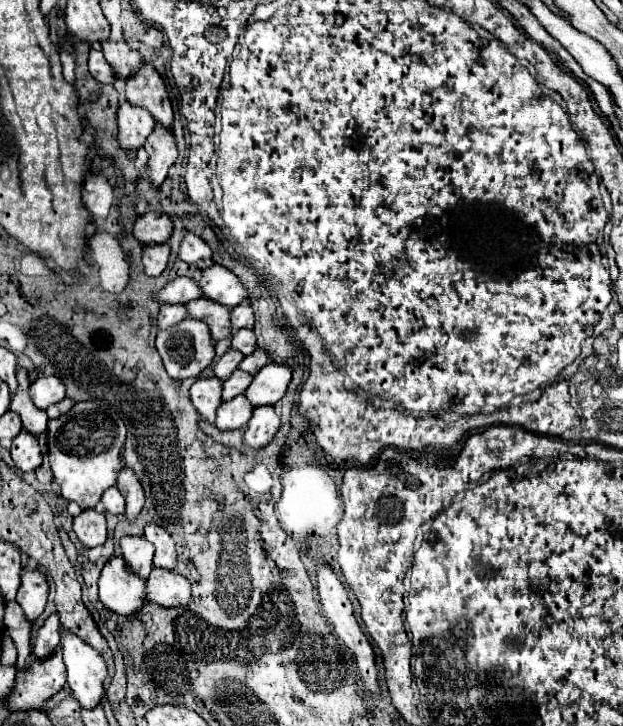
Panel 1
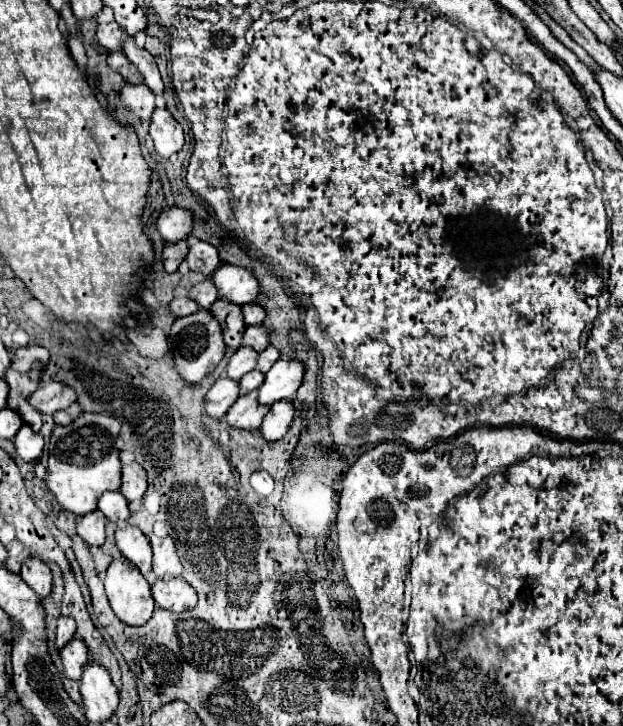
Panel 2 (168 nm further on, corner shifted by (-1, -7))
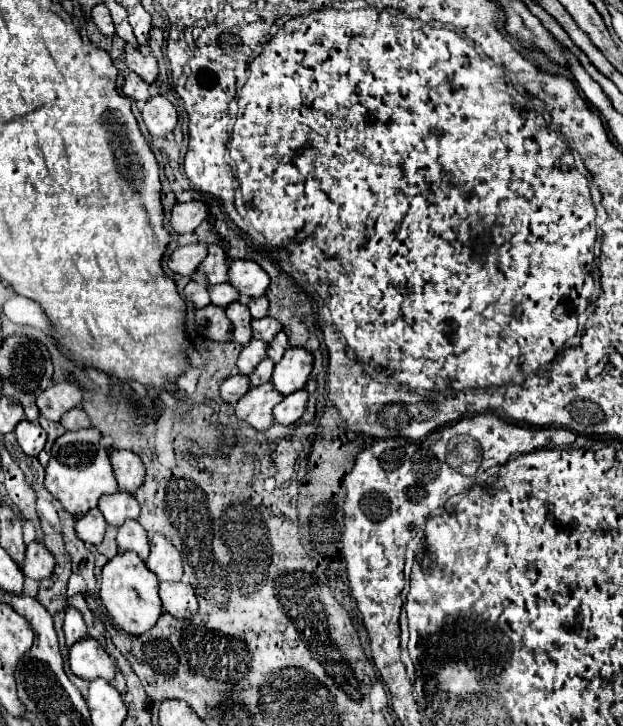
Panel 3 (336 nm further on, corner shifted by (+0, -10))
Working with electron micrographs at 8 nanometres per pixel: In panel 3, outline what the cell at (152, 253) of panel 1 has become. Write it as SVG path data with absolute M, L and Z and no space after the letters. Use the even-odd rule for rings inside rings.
M189 244L189 246L181 246L177 248L171 258L169 258L169 268L181 276L193 276L199 268L199 264L203 262L203 258L207 256L207 244Z

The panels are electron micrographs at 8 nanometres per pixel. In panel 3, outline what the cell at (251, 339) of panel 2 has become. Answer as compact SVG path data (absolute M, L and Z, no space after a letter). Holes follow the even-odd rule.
M271 316L253 320L251 326L253 326L253 338L259 338L259 340L263 340L263 342L267 342L267 344L269 344L269 342L277 336L277 332L283 328L281 322L275 320L275 318L271 318Z

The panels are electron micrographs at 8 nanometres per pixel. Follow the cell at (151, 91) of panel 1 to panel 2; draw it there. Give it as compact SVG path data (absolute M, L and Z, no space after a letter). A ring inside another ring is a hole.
M128 37L124 41L124 55L140 71L144 85L148 89L152 89L154 95L164 95L164 83L162 83L162 77L160 77L156 63L154 63L154 57L146 49L138 49L132 41L132 37Z

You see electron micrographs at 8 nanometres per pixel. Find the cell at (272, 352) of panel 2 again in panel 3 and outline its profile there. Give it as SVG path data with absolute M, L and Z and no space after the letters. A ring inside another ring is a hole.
M281 330L281 332L275 336L275 340L269 344L269 358L271 358L273 362L279 362L279 360L283 358L287 346L289 346L289 342L287 342L287 334Z

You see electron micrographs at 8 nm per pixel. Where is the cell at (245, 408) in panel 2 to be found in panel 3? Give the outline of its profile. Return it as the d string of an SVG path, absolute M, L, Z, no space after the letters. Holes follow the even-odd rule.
M271 382L251 388L235 406L239 420L249 422L257 430L269 430L273 426L273 406L281 402L281 394L271 386Z

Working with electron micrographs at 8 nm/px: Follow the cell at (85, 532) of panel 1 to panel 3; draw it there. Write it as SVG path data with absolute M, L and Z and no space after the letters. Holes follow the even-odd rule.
M93 508L93 510L89 510L87 514L83 514L83 516L77 520L75 534L77 534L85 544L97 546L97 544L101 544L101 540L103 540L105 526L107 526L107 522L105 522L103 514L99 514L99 508Z

